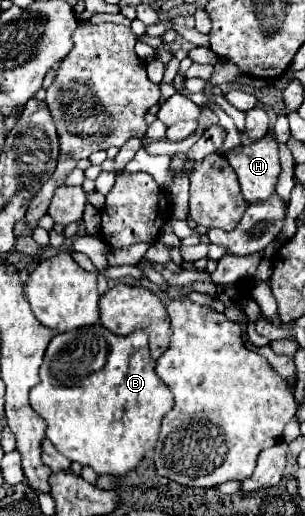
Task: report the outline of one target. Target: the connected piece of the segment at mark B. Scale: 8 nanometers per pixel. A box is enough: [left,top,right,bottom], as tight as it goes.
[29,323,173,477]

